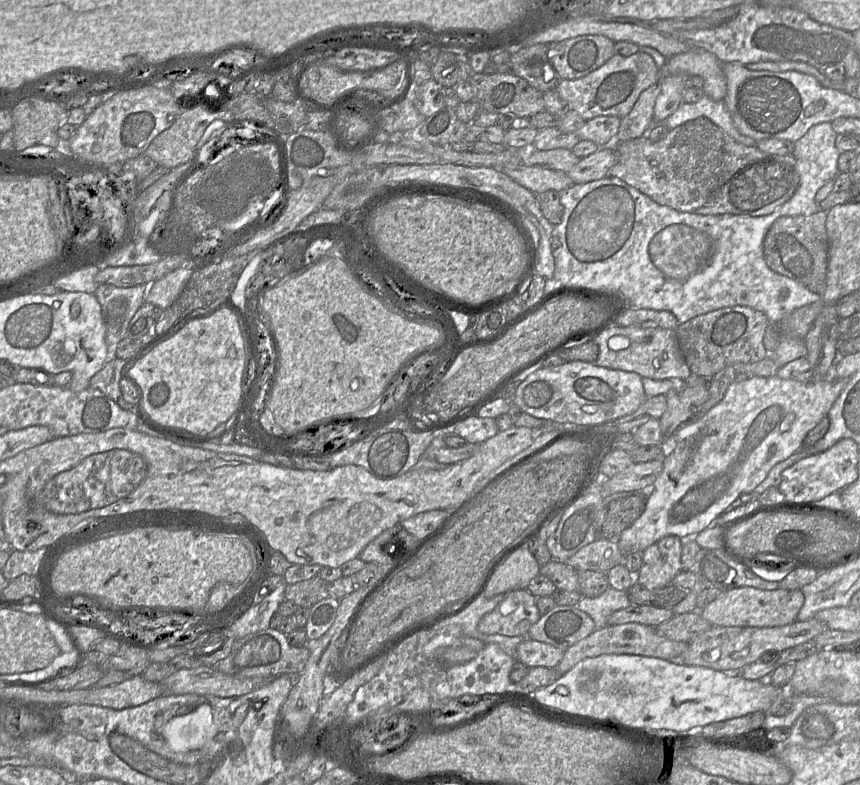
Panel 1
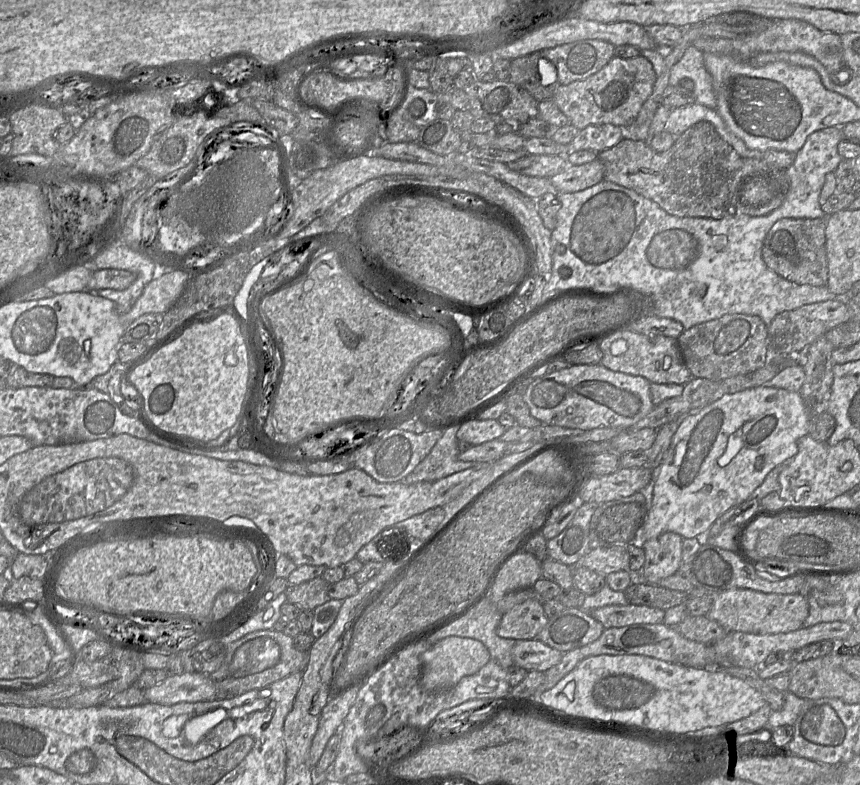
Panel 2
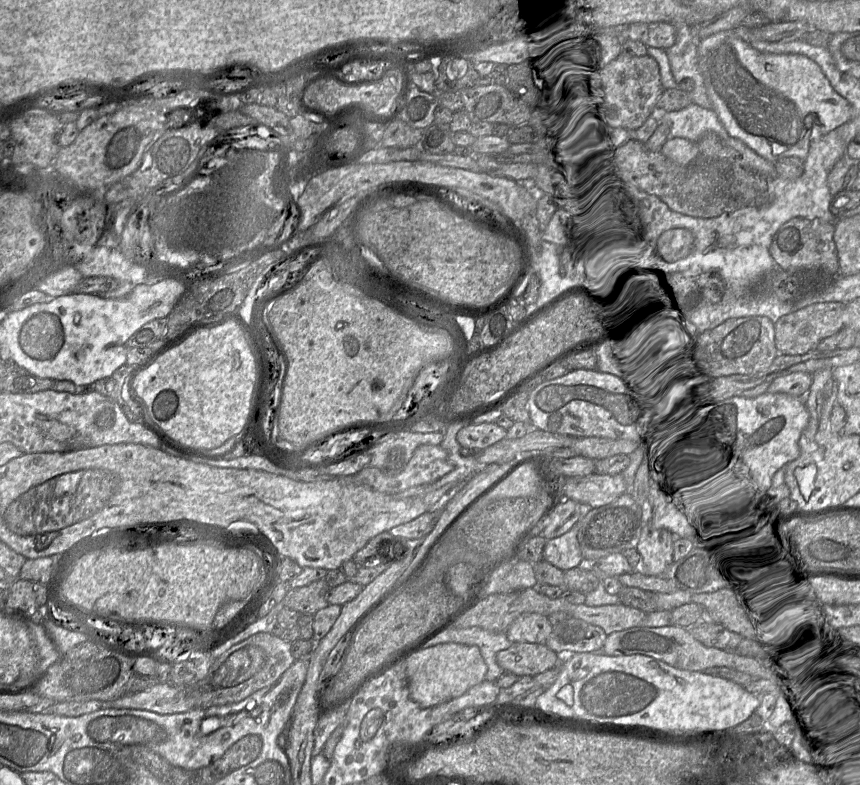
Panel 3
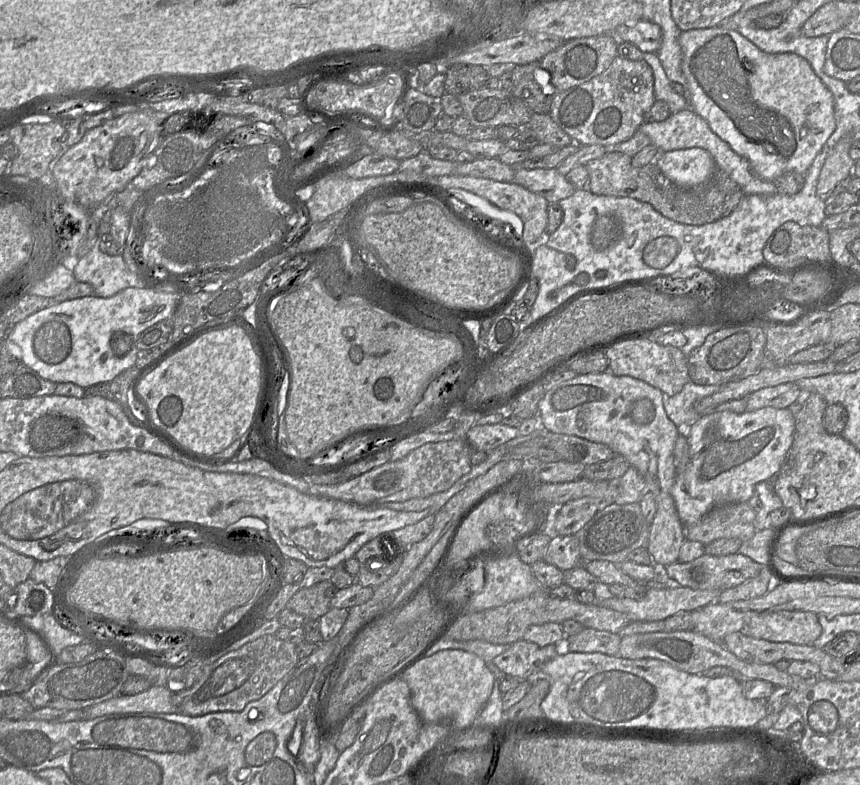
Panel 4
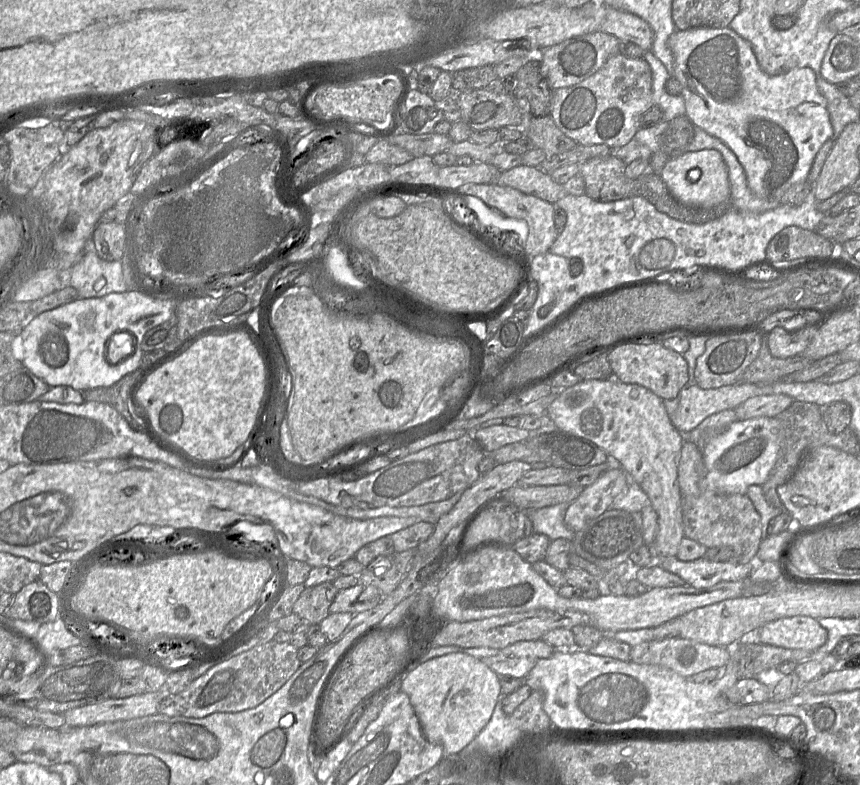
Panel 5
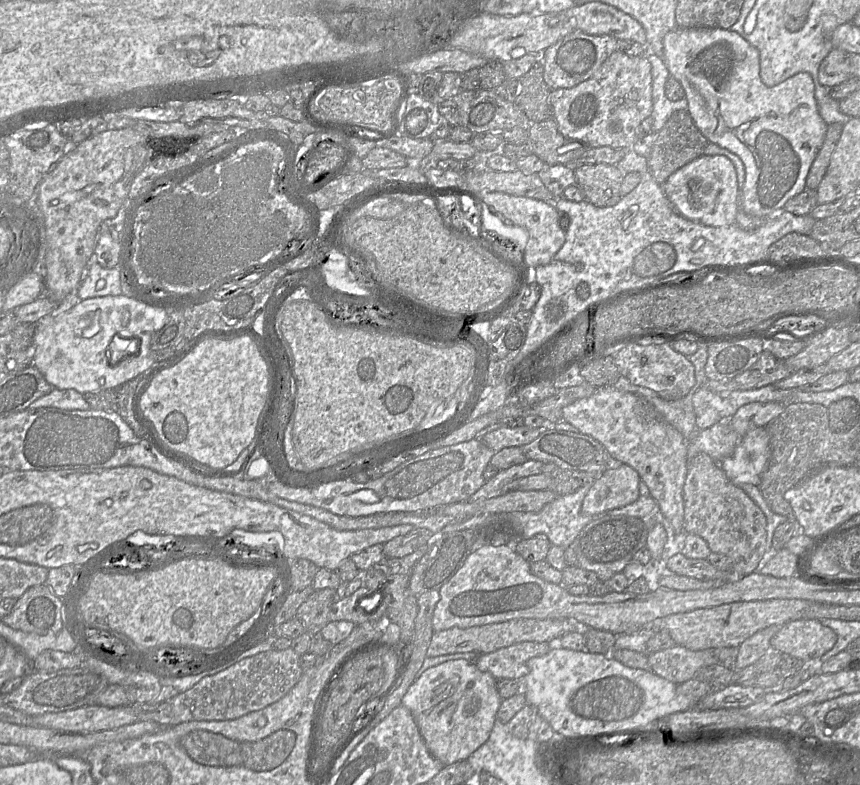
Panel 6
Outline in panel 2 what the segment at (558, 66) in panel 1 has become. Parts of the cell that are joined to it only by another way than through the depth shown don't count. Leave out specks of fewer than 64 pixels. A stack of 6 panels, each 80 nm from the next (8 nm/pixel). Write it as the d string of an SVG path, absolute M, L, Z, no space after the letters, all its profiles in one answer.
M584 39L540 52L555 66L558 83L567 85L600 71L614 57L615 46L599 39Z

